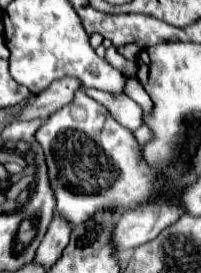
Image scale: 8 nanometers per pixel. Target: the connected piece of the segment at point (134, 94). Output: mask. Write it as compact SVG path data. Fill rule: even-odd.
M126 77L126 85L124 85L124 93L134 99L146 113L152 111L152 101L148 97L148 93L144 91L144 87L140 85L140 81L136 77Z

